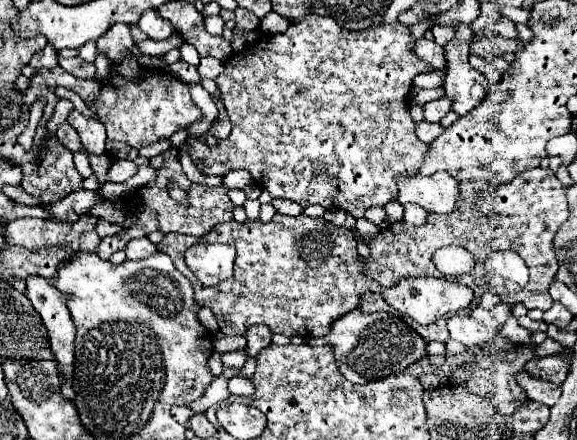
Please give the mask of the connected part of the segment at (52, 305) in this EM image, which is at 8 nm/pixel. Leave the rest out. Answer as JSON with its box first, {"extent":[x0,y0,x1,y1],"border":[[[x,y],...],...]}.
{"extent":[25,276,75,378],"border":[[[41,276],[27,278],[25,294],[43,318],[61,376],[71,378],[75,354],[75,324],[71,322],[71,312],[67,312],[67,296],[59,294],[59,290],[53,284],[49,284],[47,278]]]}

